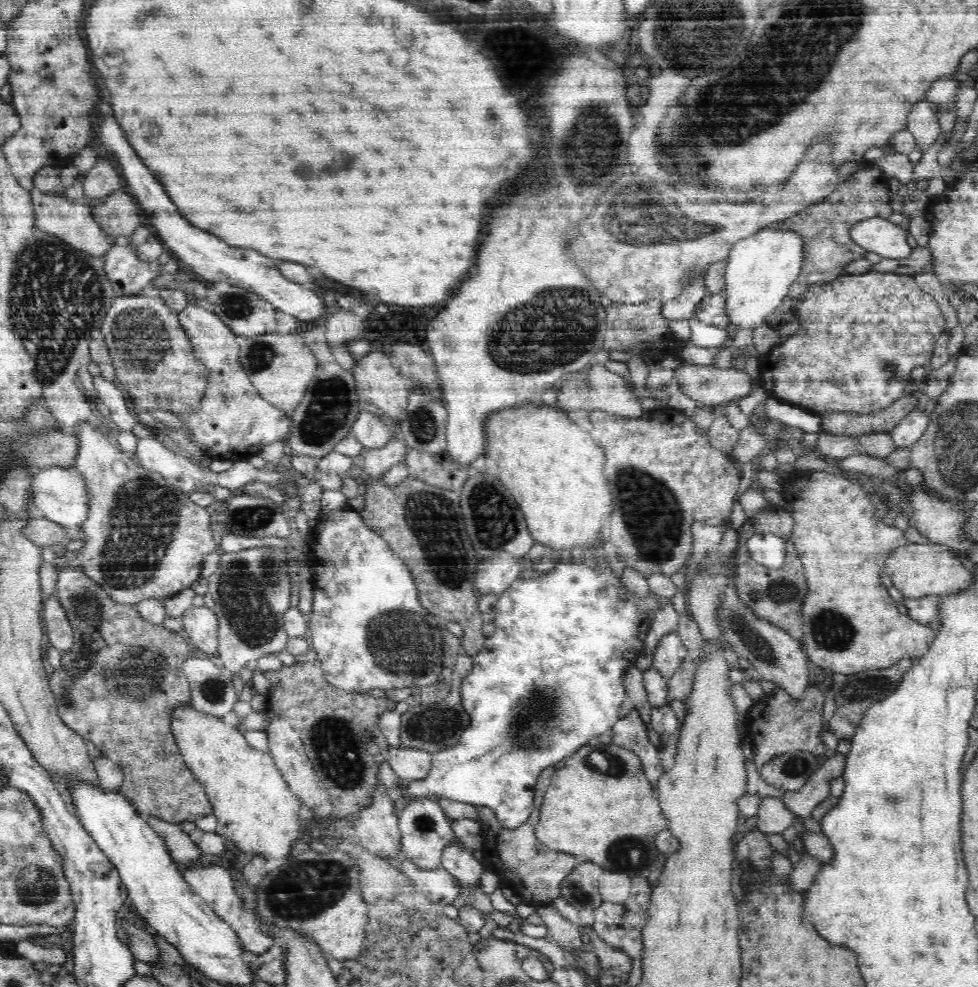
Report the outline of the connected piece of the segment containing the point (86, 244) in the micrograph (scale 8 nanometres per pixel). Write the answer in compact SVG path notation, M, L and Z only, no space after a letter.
M32 190L31 200L33 213L36 216L36 227L42 232L48 232L66 241L70 246L87 252L92 256L104 256L110 247L114 246L115 237L101 227L91 214L91 207L79 200L70 200L65 195Z

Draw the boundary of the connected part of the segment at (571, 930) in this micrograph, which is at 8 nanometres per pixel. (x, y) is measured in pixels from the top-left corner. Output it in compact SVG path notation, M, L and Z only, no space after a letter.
M545 904L536 909L538 916L544 921L548 935L562 949L568 952L578 952L582 948L580 927L558 913L553 904Z

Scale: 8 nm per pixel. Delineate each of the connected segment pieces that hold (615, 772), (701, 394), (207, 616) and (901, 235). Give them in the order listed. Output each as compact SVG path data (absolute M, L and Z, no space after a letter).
M595 736L570 757L568 766L555 771L543 798L536 833L537 839L546 848L557 849L558 852L574 852L574 856L584 856L586 861L601 866L604 871L647 876L648 868L659 854L654 842L668 823L661 812L656 790L645 775L637 753L614 745L613 742L603 744Z
M682 363L674 369L679 391L696 401L697 406L713 410L725 402L735 402L749 395L752 379L743 368L718 369Z
M206 606L192 607L179 619L191 643L209 656L217 654L219 622L213 610Z
M884 218L861 220L853 226L849 235L862 248L876 252L884 258L896 258L898 261L903 261L912 252L912 248L906 242L906 232Z

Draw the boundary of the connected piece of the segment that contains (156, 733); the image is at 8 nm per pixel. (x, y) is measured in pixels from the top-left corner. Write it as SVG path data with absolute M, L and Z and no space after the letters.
M66 563L58 568L58 578L55 588L58 592L58 601L61 602L68 615L69 622L74 629L74 644L66 652L62 653L62 666L54 670L49 677L49 685L54 693L55 708L62 722L66 723L76 734L80 735L86 742L90 741L100 750L102 756L114 761L121 767L124 778L118 791L123 794L137 808L137 811L145 817L156 817L172 824L180 822L196 822L198 818L204 818L208 814L213 814L212 806L207 798L203 786L197 781L193 772L185 765L181 750L178 749L177 738L172 733L172 720L174 720L174 710L176 708L186 708L191 704L191 687L183 671L184 661L191 656L188 651L188 642L178 635L178 633L166 629L162 623L154 624L144 620L140 612L136 611L134 605L124 605L115 603L107 593L102 590L76 563Z

